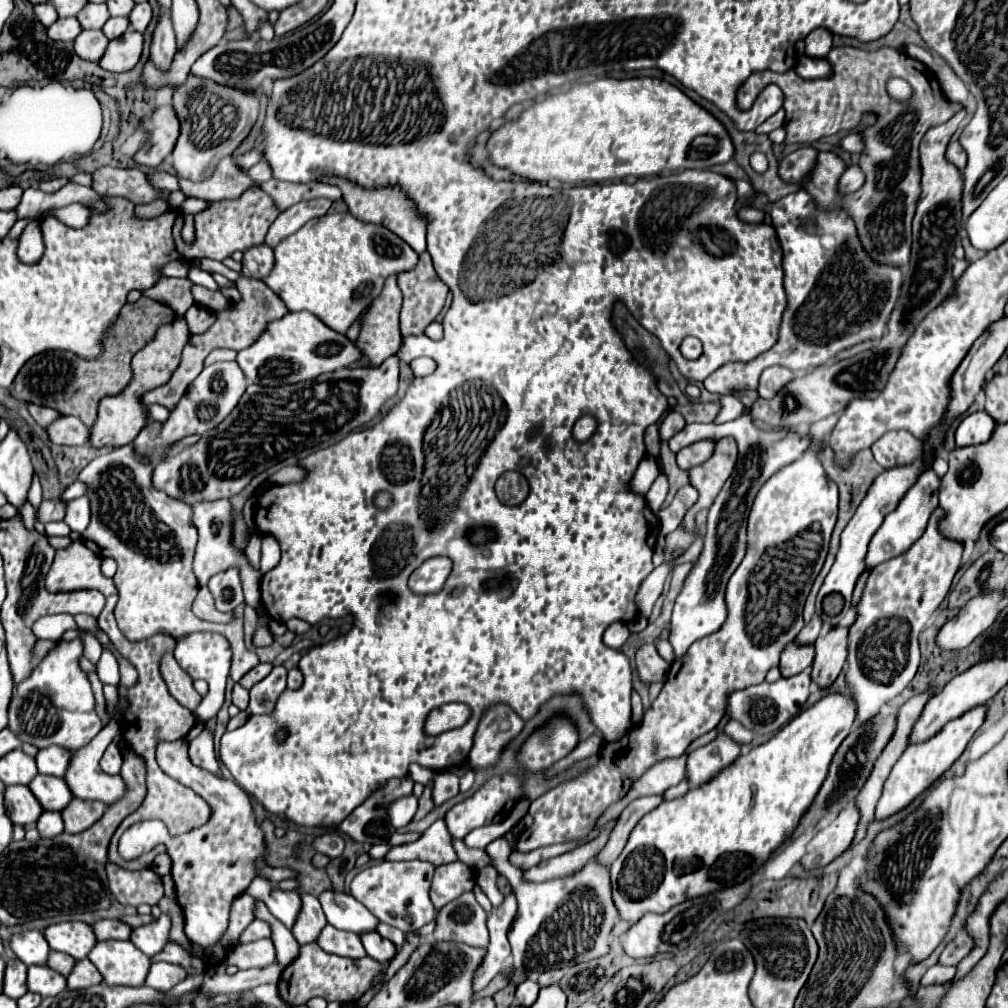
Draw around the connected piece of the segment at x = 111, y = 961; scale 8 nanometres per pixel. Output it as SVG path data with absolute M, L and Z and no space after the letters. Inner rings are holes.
M130 940L98 942L88 954L88 960L98 968L108 986L144 986L152 964Z

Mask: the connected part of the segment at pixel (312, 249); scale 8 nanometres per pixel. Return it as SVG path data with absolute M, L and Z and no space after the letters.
M330 214L306 222L296 234L284 238L276 246L274 256L274 270L268 278L264 278L264 282L284 300L288 310L308 310L318 316L326 326L342 334L350 328L358 314L380 296L384 280L388 276L412 270L418 264L418 254L402 238L398 238L384 226L356 220L352 214Z

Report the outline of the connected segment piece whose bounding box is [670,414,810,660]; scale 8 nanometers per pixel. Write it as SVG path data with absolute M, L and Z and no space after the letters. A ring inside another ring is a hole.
M748 414L740 416L738 420L724 422L724 424L712 424L714 432L726 432L726 436L736 438L740 454L736 468L732 476L726 480L724 488L716 496L710 512L708 512L708 522L706 522L706 536L704 536L704 546L702 552L688 572L682 592L676 598L674 612L672 612L672 624L670 624L670 644L674 648L674 658L682 658L686 650L690 648L692 642L698 638L704 638L716 630L726 620L726 584L738 564L744 558L746 552L746 518L750 512L750 506L754 502L754 496L762 488L762 484L780 468L788 466L790 462L798 460L804 450L808 448L810 440L806 436L800 436L792 430L758 430L752 424L752 418Z

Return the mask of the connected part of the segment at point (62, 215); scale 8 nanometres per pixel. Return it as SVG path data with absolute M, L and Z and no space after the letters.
M70 204L66 208L46 210L44 214L54 214L58 220L62 220L64 224L68 224L72 228L84 228L92 218L92 210L84 204Z

